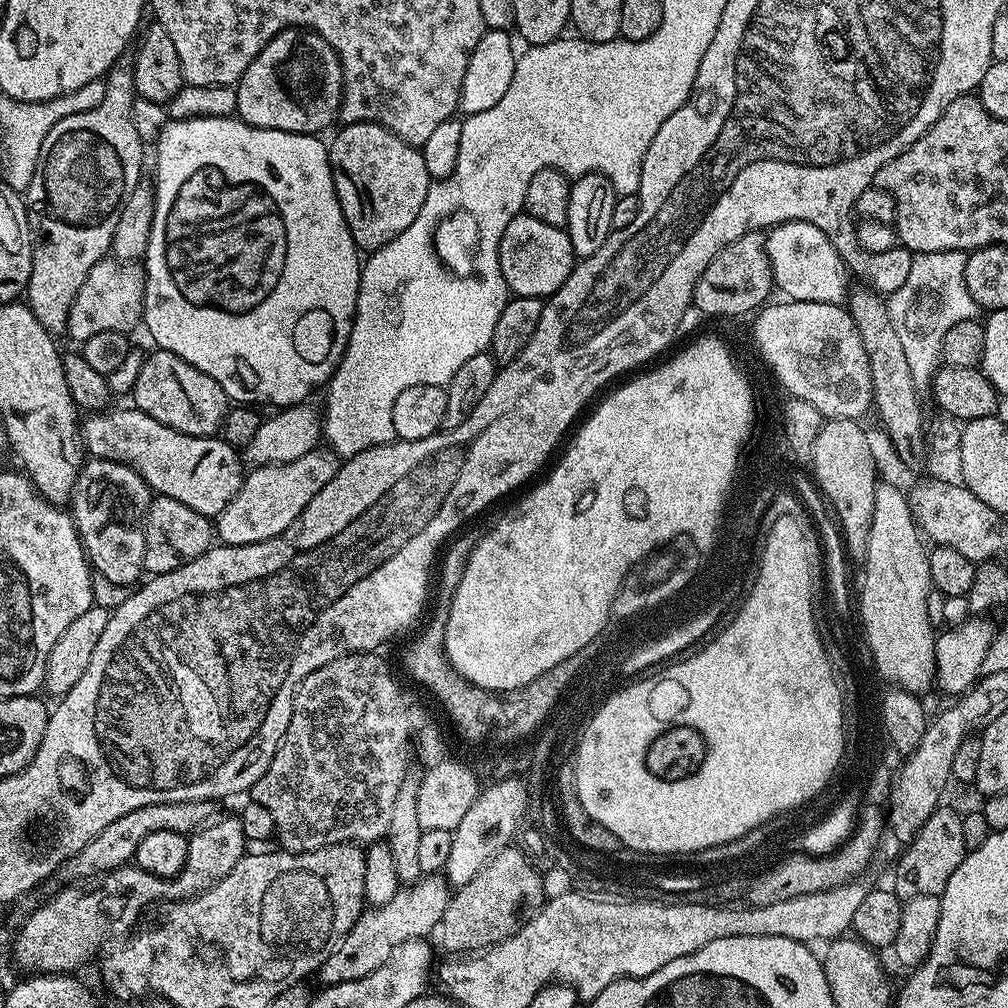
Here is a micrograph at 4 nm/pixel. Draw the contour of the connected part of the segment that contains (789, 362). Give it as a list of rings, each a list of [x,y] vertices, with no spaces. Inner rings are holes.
[[[781,300],[763,305],[753,317],[752,345],[762,350],[774,372],[780,376],[785,393],[796,392],[818,409],[828,420],[852,419],[859,421],[872,408],[870,386],[870,358],[862,346],[852,313],[847,307],[830,302],[806,302],[805,300]]]

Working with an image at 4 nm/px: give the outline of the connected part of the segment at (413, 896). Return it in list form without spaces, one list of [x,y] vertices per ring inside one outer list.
[[[428,874],[416,881],[401,887],[400,892],[390,898],[390,902],[377,904],[360,913],[354,926],[336,944],[336,948],[326,958],[326,962],[318,970],[321,985],[341,984],[358,978],[366,978],[366,974],[374,974],[398,946],[407,940],[418,940],[427,937],[428,931],[435,929],[446,914],[446,906],[450,899],[450,885],[443,875]]]

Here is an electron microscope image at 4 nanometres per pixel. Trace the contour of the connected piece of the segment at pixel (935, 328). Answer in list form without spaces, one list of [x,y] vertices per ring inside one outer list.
[[[922,252],[911,257],[910,263],[907,265],[904,273],[904,281],[902,286],[898,286],[898,290],[894,290],[887,297],[888,313],[890,314],[890,322],[894,326],[894,330],[898,330],[898,339],[902,341],[902,351],[906,353],[906,362],[910,365],[910,378],[916,383],[917,389],[924,390],[931,385],[932,375],[936,373],[936,369],[941,367],[942,361],[940,351],[942,350],[942,338],[946,338],[946,330],[950,330],[950,326],[954,326],[957,322],[966,322],[967,320],[975,320],[978,316],[978,309],[974,298],[970,298],[970,290],[966,290],[966,278],[964,271],[966,270],[967,255],[963,252]]]

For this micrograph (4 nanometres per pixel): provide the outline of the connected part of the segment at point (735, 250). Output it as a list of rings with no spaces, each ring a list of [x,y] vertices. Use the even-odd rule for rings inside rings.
[[[763,231],[748,232],[742,238],[730,242],[717,254],[710,266],[698,278],[692,291],[691,307],[704,316],[744,316],[755,313],[774,292],[772,267],[768,253],[764,251],[766,239]]]

